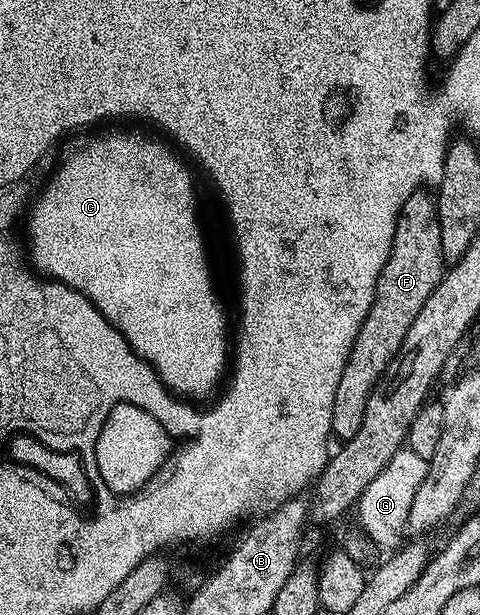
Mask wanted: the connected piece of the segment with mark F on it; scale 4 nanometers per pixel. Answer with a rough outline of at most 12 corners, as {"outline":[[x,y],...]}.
{"outline":[[435,196],[400,209],[354,339],[333,434],[374,391],[445,272]]}

